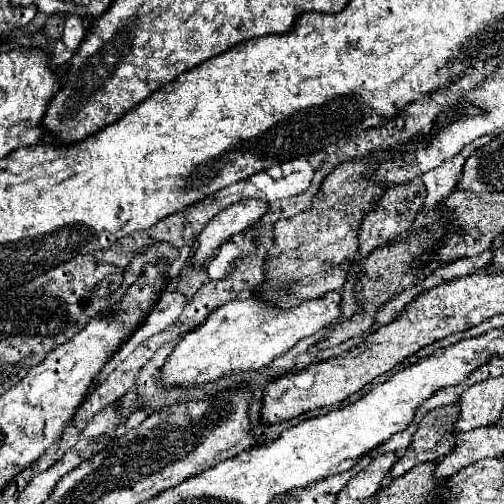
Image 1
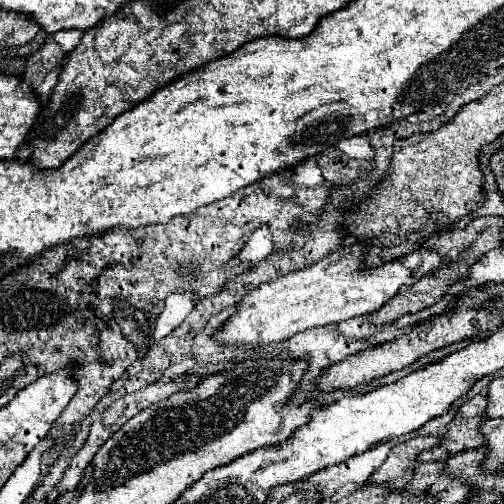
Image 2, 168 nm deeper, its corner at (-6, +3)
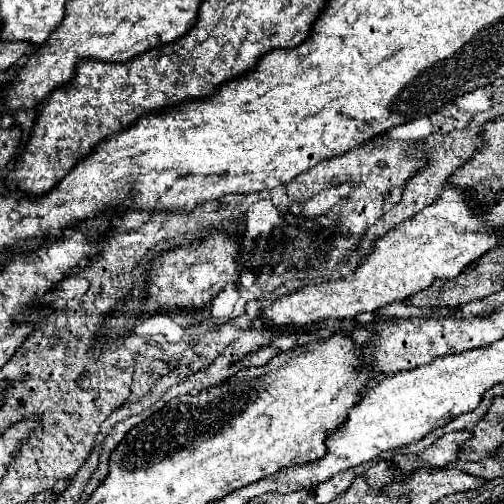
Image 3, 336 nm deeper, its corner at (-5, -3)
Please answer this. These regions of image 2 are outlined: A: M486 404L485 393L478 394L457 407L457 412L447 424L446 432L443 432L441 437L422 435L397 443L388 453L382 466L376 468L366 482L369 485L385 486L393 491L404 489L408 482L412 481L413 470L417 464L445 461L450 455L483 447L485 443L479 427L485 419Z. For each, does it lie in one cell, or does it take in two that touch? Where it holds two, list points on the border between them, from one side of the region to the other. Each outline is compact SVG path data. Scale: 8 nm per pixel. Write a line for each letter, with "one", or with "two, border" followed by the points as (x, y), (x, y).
A: two, border (441, 437), (435, 445), (420, 451), (415, 456), (417, 463)

